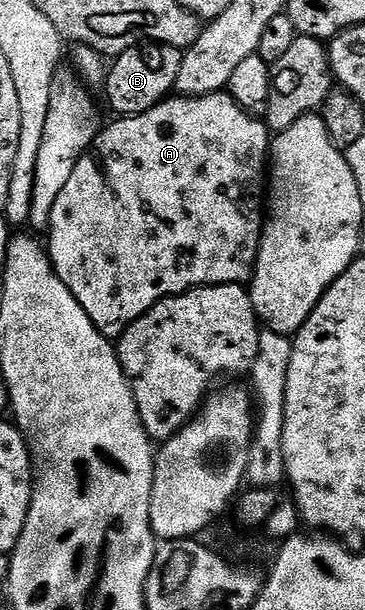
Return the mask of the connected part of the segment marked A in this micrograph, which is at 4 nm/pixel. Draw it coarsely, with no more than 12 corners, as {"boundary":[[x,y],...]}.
{"boundary":[[226,91],[120,116],[53,203],[109,339],[237,285],[269,130]]}

